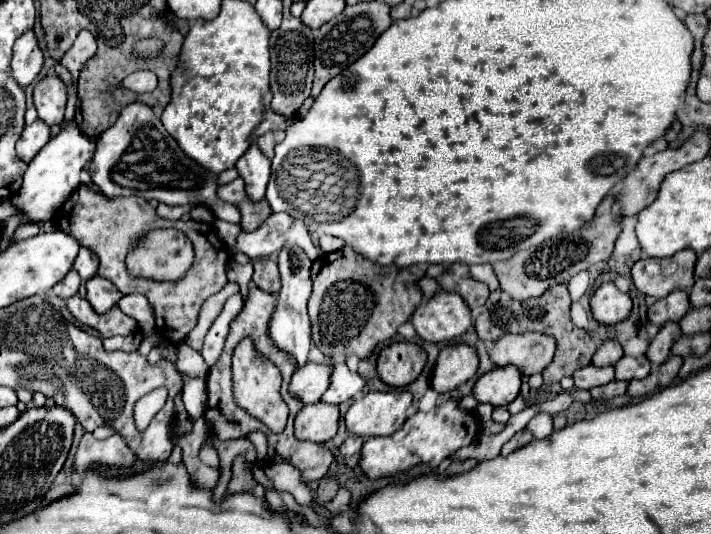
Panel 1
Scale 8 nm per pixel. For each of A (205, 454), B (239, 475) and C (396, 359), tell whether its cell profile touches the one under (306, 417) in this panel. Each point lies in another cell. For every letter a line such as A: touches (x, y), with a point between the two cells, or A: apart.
A: apart
B: apart
C: apart

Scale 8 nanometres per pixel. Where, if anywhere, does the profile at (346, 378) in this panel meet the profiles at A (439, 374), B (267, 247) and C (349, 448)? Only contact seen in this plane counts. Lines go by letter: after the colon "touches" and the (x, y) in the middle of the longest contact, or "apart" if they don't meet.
A: apart
B: apart
C: apart

